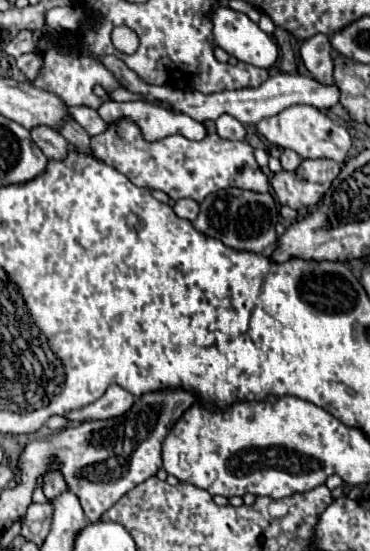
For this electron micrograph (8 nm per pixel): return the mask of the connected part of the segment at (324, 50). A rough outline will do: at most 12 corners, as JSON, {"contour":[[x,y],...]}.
{"contour":[[316,34],[300,48],[308,72],[332,82],[330,38]]}

